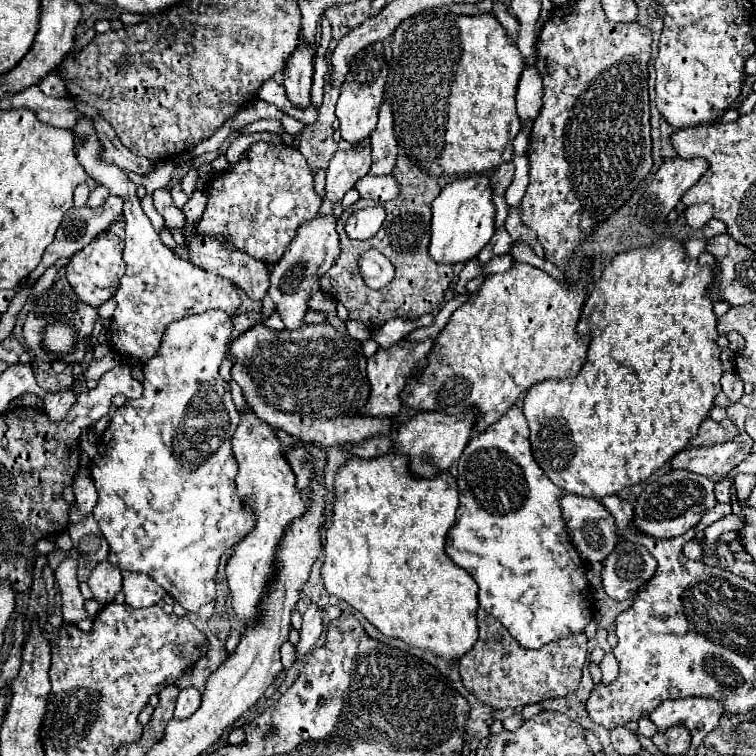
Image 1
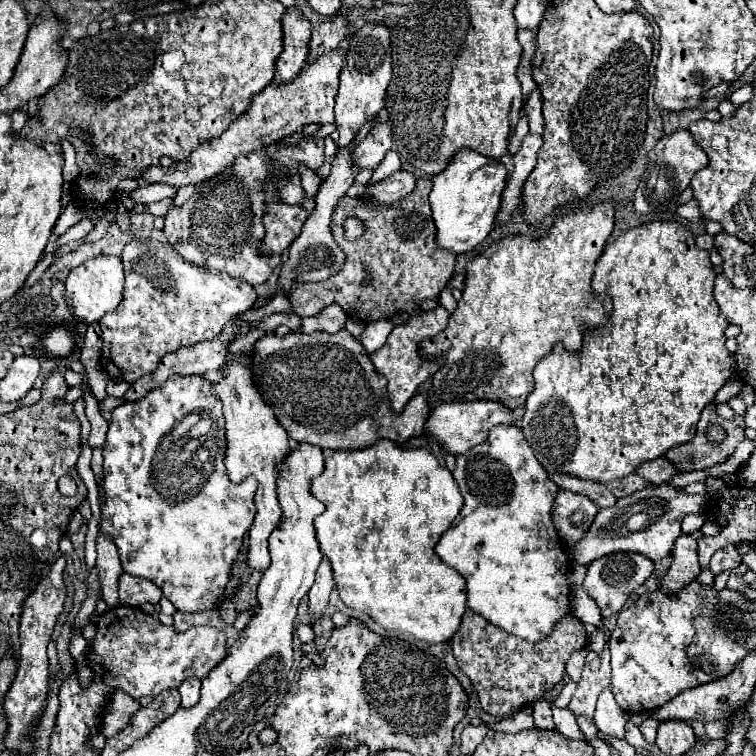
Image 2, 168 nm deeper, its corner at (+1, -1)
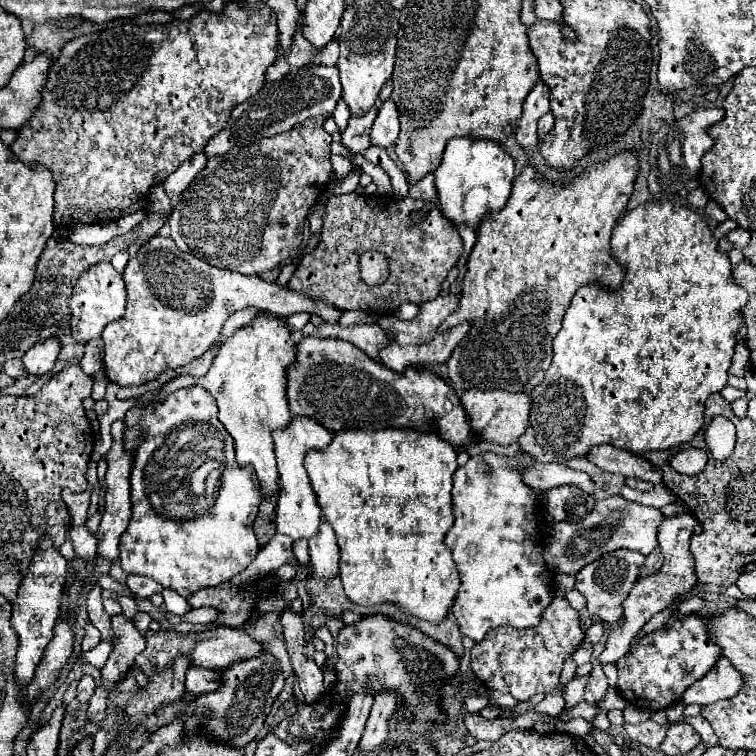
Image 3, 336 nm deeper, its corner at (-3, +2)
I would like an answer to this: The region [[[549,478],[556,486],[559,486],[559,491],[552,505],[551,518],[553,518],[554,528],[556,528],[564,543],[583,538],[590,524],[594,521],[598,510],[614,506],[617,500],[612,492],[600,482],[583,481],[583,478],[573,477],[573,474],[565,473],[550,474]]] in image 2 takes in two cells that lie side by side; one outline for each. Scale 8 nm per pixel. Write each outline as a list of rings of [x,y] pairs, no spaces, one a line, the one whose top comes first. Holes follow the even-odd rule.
[[[565,473],[550,474],[549,478],[556,486],[559,486],[559,489],[570,490],[570,492],[590,498],[599,509],[614,506],[617,500],[612,492],[600,482],[583,481],[583,478],[573,477],[573,474]]]
[[[559,489],[552,505],[551,518],[558,535],[566,543],[583,538],[598,510],[590,498]]]

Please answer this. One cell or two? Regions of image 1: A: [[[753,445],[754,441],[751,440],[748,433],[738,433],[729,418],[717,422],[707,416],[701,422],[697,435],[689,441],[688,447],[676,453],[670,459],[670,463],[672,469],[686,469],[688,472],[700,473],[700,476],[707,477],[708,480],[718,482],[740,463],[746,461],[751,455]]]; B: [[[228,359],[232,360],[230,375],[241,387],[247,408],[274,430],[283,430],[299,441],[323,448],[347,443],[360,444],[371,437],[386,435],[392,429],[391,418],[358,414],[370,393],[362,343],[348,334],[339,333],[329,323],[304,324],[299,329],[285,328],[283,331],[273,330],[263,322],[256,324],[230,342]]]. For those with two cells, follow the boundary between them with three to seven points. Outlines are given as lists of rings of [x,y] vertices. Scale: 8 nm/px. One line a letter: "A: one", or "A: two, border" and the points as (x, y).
A: two, border (738, 434), (731, 440), (709, 446), (688, 446)
B: one

